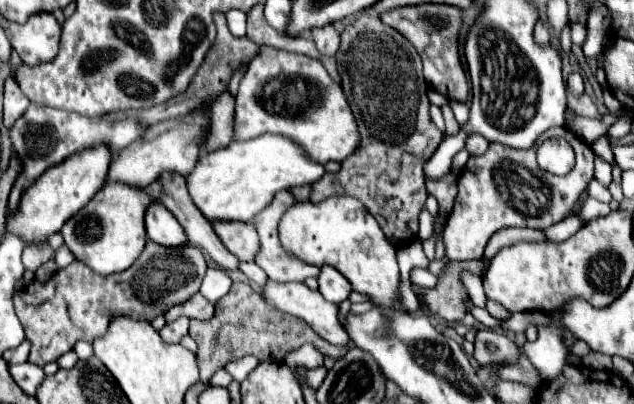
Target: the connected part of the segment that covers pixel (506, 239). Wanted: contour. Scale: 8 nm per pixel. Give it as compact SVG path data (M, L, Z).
M503 228L499 230L491 242L487 244L485 248L485 260L491 260L501 248L509 246L509 244L515 244L515 242L521 242L521 240L545 240L543 232L539 230L527 230L527 228Z

